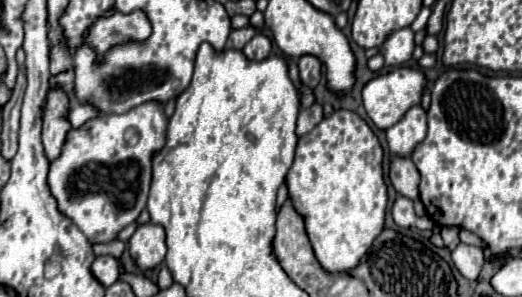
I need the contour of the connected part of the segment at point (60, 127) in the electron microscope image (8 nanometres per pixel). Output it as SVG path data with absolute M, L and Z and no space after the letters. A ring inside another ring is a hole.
M50 88L48 104L44 112L44 128L42 128L42 142L46 148L46 156L50 160L58 158L66 132L70 130L70 122L66 122L68 108L70 108L70 98L66 98L66 92L58 88Z

